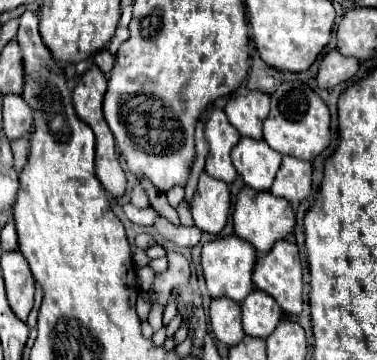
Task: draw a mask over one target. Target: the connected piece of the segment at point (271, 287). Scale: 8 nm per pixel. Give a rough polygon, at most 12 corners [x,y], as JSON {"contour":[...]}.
{"contour":[[278,241],[254,265],[254,285],[288,315],[302,313],[298,249]]}

